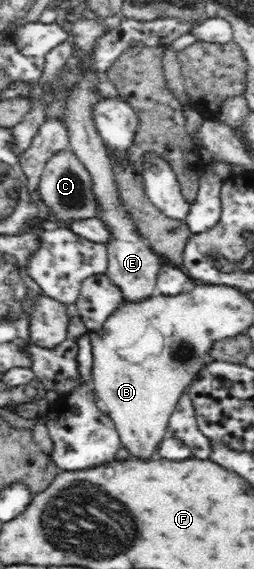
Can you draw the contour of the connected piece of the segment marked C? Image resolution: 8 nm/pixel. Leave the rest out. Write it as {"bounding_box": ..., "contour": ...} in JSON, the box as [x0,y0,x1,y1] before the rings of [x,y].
{"bounding_box":[37,150,97,228],"contour":[[[61,150],[50,157],[43,168],[37,188],[38,197],[48,206],[51,220],[59,221],[61,228],[67,228],[67,222],[74,218],[97,217],[97,200],[93,193],[91,174],[76,154]]]}

